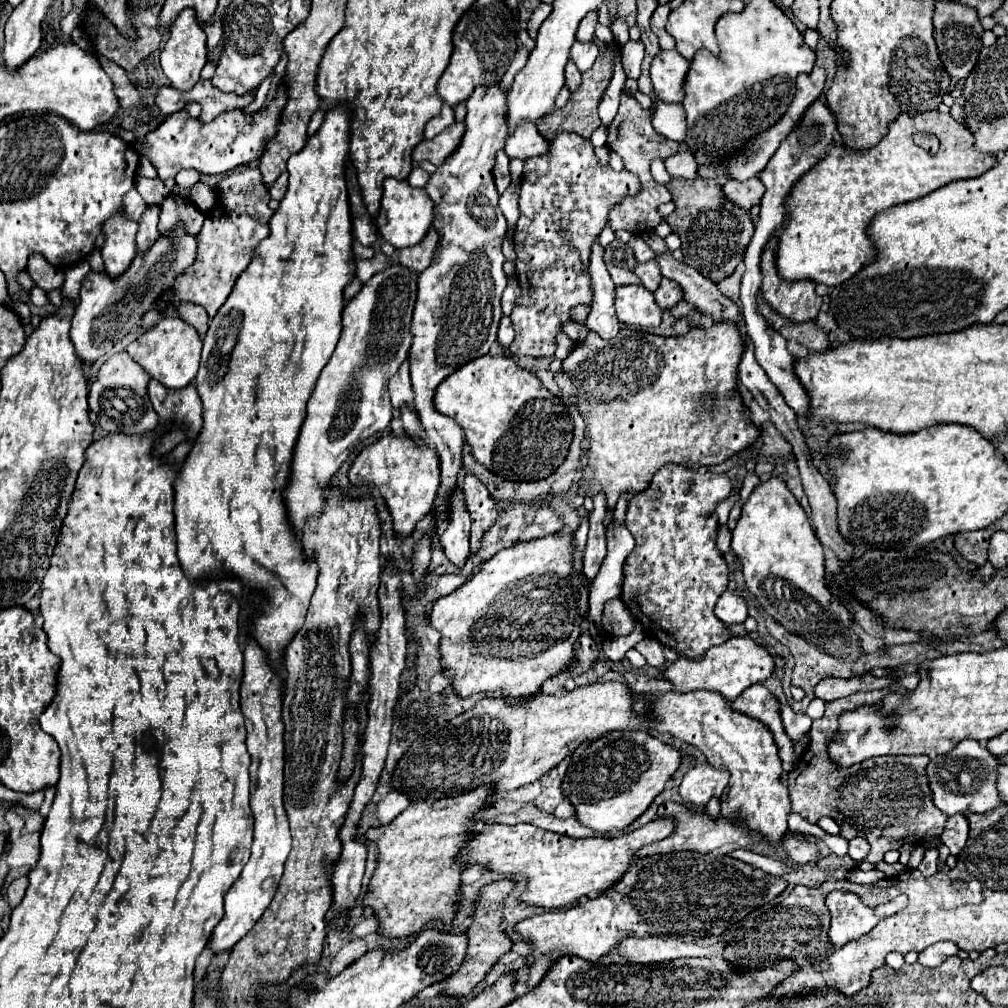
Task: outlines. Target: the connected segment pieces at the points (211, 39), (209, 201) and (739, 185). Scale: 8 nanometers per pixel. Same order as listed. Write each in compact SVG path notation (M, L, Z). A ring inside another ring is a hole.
M217 21L215 25L207 25L207 27L203 27L203 31L205 31L205 35L207 35L207 49L213 51L213 49L219 45L221 37L223 37L221 21Z
M199 181L191 187L191 201L195 203L195 207L199 207L199 211L203 213L211 211L211 207L215 205L215 199L217 199L215 191L205 181Z
M757 177L755 179L747 179L747 181L733 181L733 179L729 179L723 185L723 191L725 191L727 199L733 199L735 205L739 205L739 207L749 211L751 207L761 203L765 187L763 187L763 183Z

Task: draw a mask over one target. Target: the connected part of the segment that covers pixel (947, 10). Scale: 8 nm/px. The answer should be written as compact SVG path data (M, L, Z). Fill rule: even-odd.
M937 1L933 13L933 27L935 27L935 41L939 47L939 55L943 59L945 69L953 79L965 79L971 69L975 67L977 55L981 51L981 33L983 27L979 23L977 11L973 7L961 5L957 1Z

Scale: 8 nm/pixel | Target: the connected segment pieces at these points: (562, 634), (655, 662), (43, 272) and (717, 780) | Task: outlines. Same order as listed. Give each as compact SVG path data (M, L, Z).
M557 531L553 535L545 535L527 543L515 543L507 549L501 549L499 553L495 553L483 567L481 571L477 571L465 585L461 585L457 591L453 591L451 595L445 595L441 599L435 601L431 613L429 613L429 623L433 629L437 629L441 633L441 643L439 643L439 651L443 655L443 667L449 669L453 673L451 681L453 681L453 689L461 695L461 697L471 697L475 693L483 693L483 691L501 691L509 697L529 697L539 693L541 685L545 679L551 679L559 673L563 673L565 669L569 669L575 661L575 641L579 639L579 635L583 633L581 623L587 617L589 611L589 601L587 601L587 577L581 571L573 571L573 551L575 551L575 535L573 533L563 533Z
M645 637L643 641L639 641L639 643L635 645L635 649L647 659L647 663L649 663L651 667L661 667L661 665L665 663L663 645L661 645L657 639L653 639L653 637Z
M31 255L29 265L27 265L27 273L35 279L37 287L41 287L43 291L61 289L63 287L63 281L65 281L63 269L51 267L41 255Z
M703 763L685 773L679 793L689 807L705 807L711 797L721 797L727 783L729 783L727 767L717 769L709 763Z

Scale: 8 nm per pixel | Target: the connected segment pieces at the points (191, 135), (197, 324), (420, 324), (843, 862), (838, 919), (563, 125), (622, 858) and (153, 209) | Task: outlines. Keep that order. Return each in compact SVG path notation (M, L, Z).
M279 85L275 99L271 105L255 115L245 115L241 111L227 111L215 117L211 123L201 123L199 119L193 119L185 109L179 113L173 113L167 117L157 129L149 131L141 145L135 149L151 161L151 165L157 171L159 179L169 179L179 173L179 169L195 169L205 175L219 175L227 173L239 165L245 165L253 159L259 159L263 153L263 147L269 135L275 135L283 103L287 101L287 95L283 91L283 85Z
M181 303L177 315L179 315L185 323L189 323L191 327L195 327L195 331L199 333L199 337L203 337L203 335L207 333L209 317L207 317L207 313L203 311L203 307L191 305L191 303Z
M497 85L489 87L477 87L471 97L467 99L467 131L465 137L451 155L447 163L443 163L437 173L431 175L429 185L425 187L431 199L435 201L437 213L435 213L435 231L439 233L439 243L435 249L435 257L431 265L419 273L417 277L417 303L411 323L411 335L413 335L413 347L409 351L409 367L411 367L411 381L413 381L413 393L415 393L415 411L419 415L419 423L425 431L425 439L431 447L437 449L441 459L441 487L437 505L429 513L431 519L449 519L449 497L453 495L457 487L457 477L463 467L463 447L465 447L465 435L459 425L447 417L441 415L433 405L433 395L437 385L447 379L453 371L463 367L465 363L483 357L489 353L489 347L497 339L497 327L503 317L501 313L501 293L507 285L507 277L503 273L505 257L501 253L501 243L507 231L507 221L499 209L499 193L495 189L495 183L491 179L491 167L495 165L495 151L505 147L505 139L509 135L507 125L507 91Z
M829 855L827 859L821 859L821 861L817 861L817 867L819 867L819 869L829 869L829 871L835 871L837 867L843 867L843 869L857 867L857 863L853 863L853 861L849 859L849 855L845 855L845 857Z
M832 891L826 897L826 906L832 915L829 943L839 949L843 947L843 943L859 939L881 919L893 913L891 905L895 905L895 911L901 911L907 905L907 897L899 895L897 899L871 909L863 905L857 895L851 895L847 891Z
M607 47L605 51L599 53L593 69L585 71L583 73L583 83L579 85L579 89L575 93L571 93L569 97L569 107L563 107L563 109L557 109L557 111L551 111L549 115L545 115L543 119L537 121L537 129L541 131L543 137L549 137L553 135L555 131L575 131L579 133L581 137L589 139L591 133L601 125L601 119L597 115L597 105L599 105L599 99L603 95L603 91L607 89L611 77L613 77L613 59L615 59L615 53L611 47Z
M655 819L631 833L623 833L617 837L585 837L573 839L567 835L551 833L529 823L519 825L485 825L483 833L477 833L467 847L461 851L459 861L469 867L473 863L489 863L491 871L499 873L521 873L527 877L527 889L523 893L523 901L539 907L565 907L579 897L595 897L609 887L613 887L623 873L635 861L637 851L645 845L661 841L675 831L673 819Z
M149 205L139 223L139 233L137 233L137 249L139 251L143 251L143 253L149 251L153 247L153 243L159 239L157 221L159 221L159 207Z

